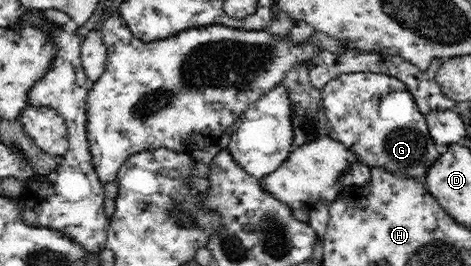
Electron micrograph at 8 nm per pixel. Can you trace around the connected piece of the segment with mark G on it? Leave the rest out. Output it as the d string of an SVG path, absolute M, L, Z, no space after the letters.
M350 72L349 74L340 75L329 81L329 83L326 83L320 89L320 93L322 94L323 109L329 122L329 136L335 141L343 143L346 149L348 149L350 153L353 153L353 155L367 167L379 166L381 169L389 170L389 173L393 175L401 174L401 177L405 177L405 179L414 179L414 181L426 183L427 173L429 169L437 163L437 159L440 157L441 148L436 145L435 140L430 135L427 119L425 119L424 114L420 112L420 108L416 106L416 100L414 99L412 92L408 91L407 84L393 76L378 74L377 72Z

